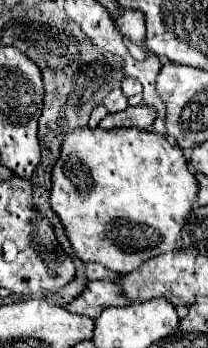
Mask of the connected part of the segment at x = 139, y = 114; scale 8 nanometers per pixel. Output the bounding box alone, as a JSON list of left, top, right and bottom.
[99,105,155,129]

